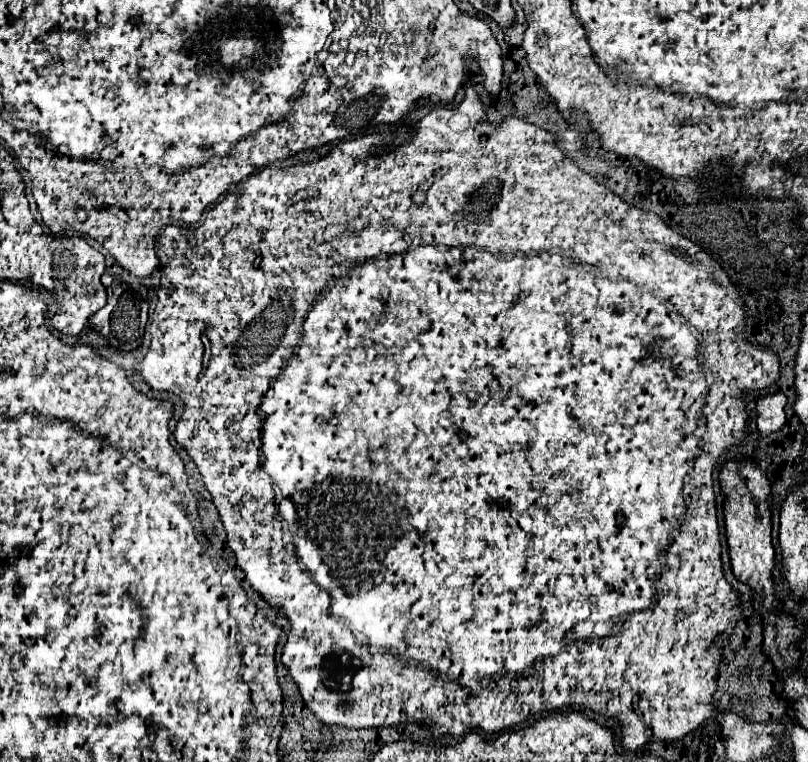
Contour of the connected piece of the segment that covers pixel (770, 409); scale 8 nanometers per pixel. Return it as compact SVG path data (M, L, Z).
M775 392L771 396L757 400L757 412L759 412L757 424L761 426L761 432L773 434L785 426L785 410L783 410L785 404L787 398L783 392Z

